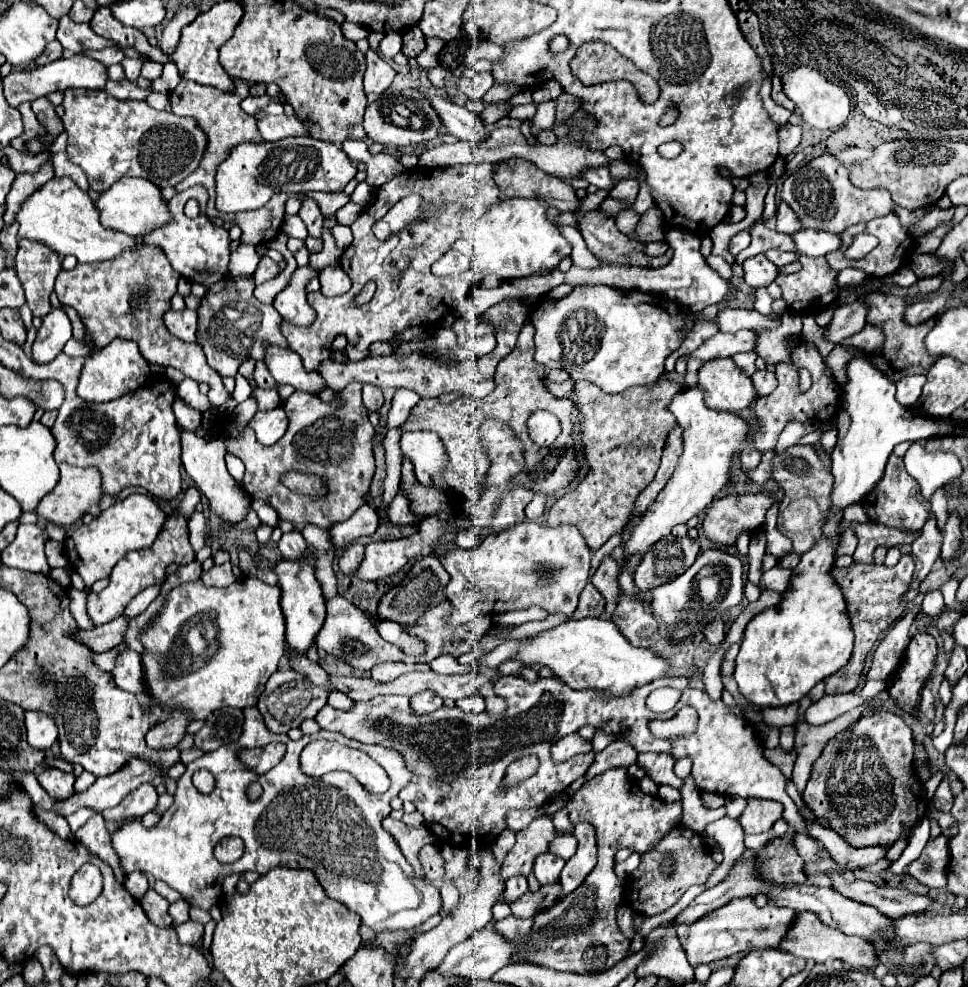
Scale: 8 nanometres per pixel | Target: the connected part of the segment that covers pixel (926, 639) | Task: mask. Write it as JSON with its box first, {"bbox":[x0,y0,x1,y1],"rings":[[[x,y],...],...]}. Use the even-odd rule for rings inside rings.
{"bbox":[888,631,938,713],"rings":[[[922,631],[912,637],[906,649],[906,661],[900,667],[896,681],[888,689],[890,697],[898,703],[900,709],[910,713],[914,711],[918,703],[918,691],[922,689],[922,685],[926,683],[926,679],[934,669],[936,651],[938,643],[928,631]]]}

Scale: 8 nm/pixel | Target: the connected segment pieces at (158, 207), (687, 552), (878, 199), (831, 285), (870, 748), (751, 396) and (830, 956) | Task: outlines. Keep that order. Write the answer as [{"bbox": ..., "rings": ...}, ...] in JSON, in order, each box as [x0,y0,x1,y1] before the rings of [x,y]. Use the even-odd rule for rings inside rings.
[{"bbox":[96,179,172,235],"rings":[[[120,179],[116,185],[112,185],[112,189],[102,193],[96,205],[100,207],[100,219],[104,221],[104,225],[108,225],[110,229],[120,229],[128,235],[146,235],[172,221],[172,213],[168,201],[162,197],[162,189],[146,179]]]},{"bbox":[634,535,700,593],"rings":[[[688,535],[686,537],[668,537],[666,541],[654,543],[646,551],[646,555],[642,557],[642,563],[638,565],[638,569],[634,573],[634,583],[636,583],[638,591],[648,593],[668,581],[674,581],[678,575],[682,575],[696,561],[698,553],[700,553],[700,545],[694,539],[690,539]]]},{"bbox":[782,155,894,231],"rings":[[[834,155],[816,157],[808,165],[800,167],[796,173],[788,175],[782,185],[782,201],[786,201],[800,217],[802,227],[812,227],[820,231],[844,231],[854,223],[894,213],[894,201],[888,191],[862,191],[854,187],[848,181],[848,171]]]},{"bbox":[776,255,840,311],"rings":[[[799,255],[798,259],[802,262],[802,271],[776,277],[788,307],[792,311],[810,311],[834,301],[840,293],[840,287],[836,285],[838,273],[828,267],[826,258]]]},{"bbox":[802,711,928,847],"rings":[[[870,711],[862,719],[852,723],[844,733],[826,743],[822,755],[812,765],[812,775],[802,793],[802,799],[818,819],[826,821],[852,847],[890,847],[904,833],[918,825],[928,807],[926,791],[914,771],[912,755],[914,739],[908,723],[900,715],[888,711]]]},{"bbox":[696,359,758,413],"rings":[[[732,359],[702,363],[696,387],[704,391],[704,403],[710,409],[728,413],[738,413],[758,399],[750,377],[744,375]]]},{"bbox":[780,911,878,969],"rings":[[[802,911],[800,917],[796,917],[796,925],[792,927],[792,933],[788,933],[788,937],[784,937],[784,941],[780,943],[780,949],[792,953],[794,957],[814,959],[816,963],[828,963],[834,959],[842,959],[844,963],[852,965],[854,969],[858,969],[858,967],[872,969],[878,965],[878,957],[874,955],[872,943],[868,943],[862,937],[848,937],[842,931],[828,927],[812,911]]]}]

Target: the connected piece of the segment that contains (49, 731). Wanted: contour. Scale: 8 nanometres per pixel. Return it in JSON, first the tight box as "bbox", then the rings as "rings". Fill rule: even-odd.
{"bbox":[26,711,58,751],"rings":[[[40,711],[26,713],[26,733],[28,733],[28,743],[40,751],[50,749],[58,741],[58,729],[54,721]]]}

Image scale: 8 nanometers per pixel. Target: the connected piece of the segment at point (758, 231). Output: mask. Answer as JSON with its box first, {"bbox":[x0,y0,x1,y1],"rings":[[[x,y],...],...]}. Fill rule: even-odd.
{"bbox":[736,223,794,265],"rings":[[[756,223],[756,225],[752,227],[752,243],[750,243],[744,251],[740,251],[740,253],[736,255],[736,263],[742,265],[748,257],[766,253],[766,251],[770,251],[770,249],[794,251],[792,237],[790,237],[790,235],[784,235],[784,233],[778,233],[778,231],[772,229],[770,225]]]}

